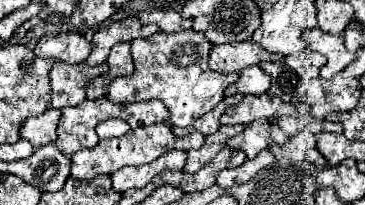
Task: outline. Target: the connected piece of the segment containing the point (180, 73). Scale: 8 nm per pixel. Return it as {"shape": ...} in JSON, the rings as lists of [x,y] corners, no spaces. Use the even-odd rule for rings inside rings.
{"shape":[[[195,30],[179,34],[155,32],[151,38],[137,38],[131,42],[135,72],[127,78],[115,78],[109,86],[107,98],[115,104],[131,104],[141,100],[159,98],[171,110],[173,126],[191,126],[199,116],[215,108],[223,100],[223,92],[233,84],[239,74],[217,74],[207,66],[211,44]]]}

